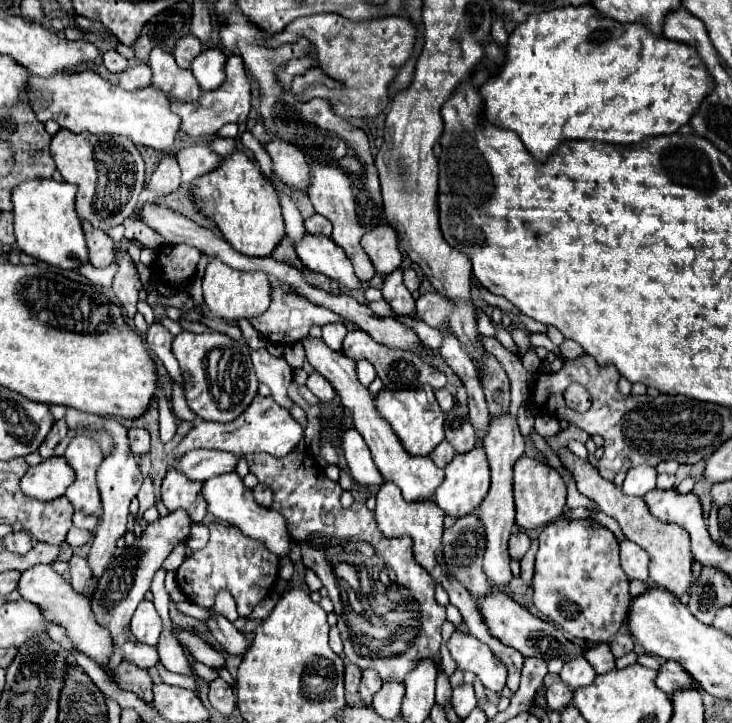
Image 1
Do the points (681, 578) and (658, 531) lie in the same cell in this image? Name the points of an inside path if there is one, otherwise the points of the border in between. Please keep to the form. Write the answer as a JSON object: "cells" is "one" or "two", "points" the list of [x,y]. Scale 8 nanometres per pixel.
{"cells":"one","points":[[672,555]]}

